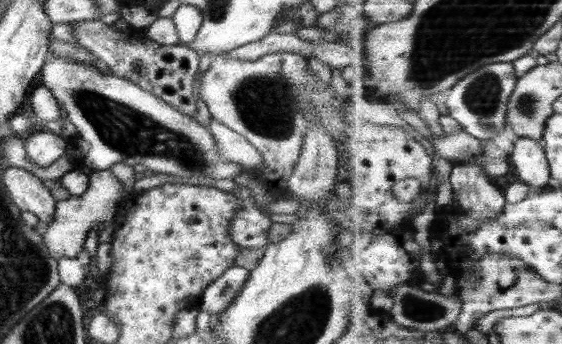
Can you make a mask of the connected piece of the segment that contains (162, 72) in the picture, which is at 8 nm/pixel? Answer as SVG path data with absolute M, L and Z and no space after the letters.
M99 19L79 21L70 25L73 29L72 35L83 49L87 49L97 60L107 64L111 74L132 81L173 105L185 116L196 115L197 97L193 94L193 78L199 69L200 55L188 45L163 46L145 36L145 28L129 27L126 30L117 30Z

